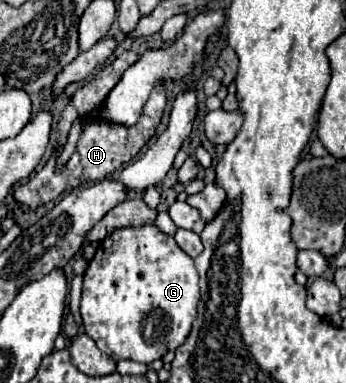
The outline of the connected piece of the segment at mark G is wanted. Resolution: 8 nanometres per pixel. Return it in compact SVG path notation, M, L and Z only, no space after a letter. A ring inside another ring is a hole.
M154 224L132 226L114 230L98 244L96 254L84 274L80 316L86 334L112 360L134 360L150 364L154 360L160 360L166 352L176 350L184 344L192 326L192 318L196 316L198 300L200 288L194 260L176 244L174 236L164 234Z

